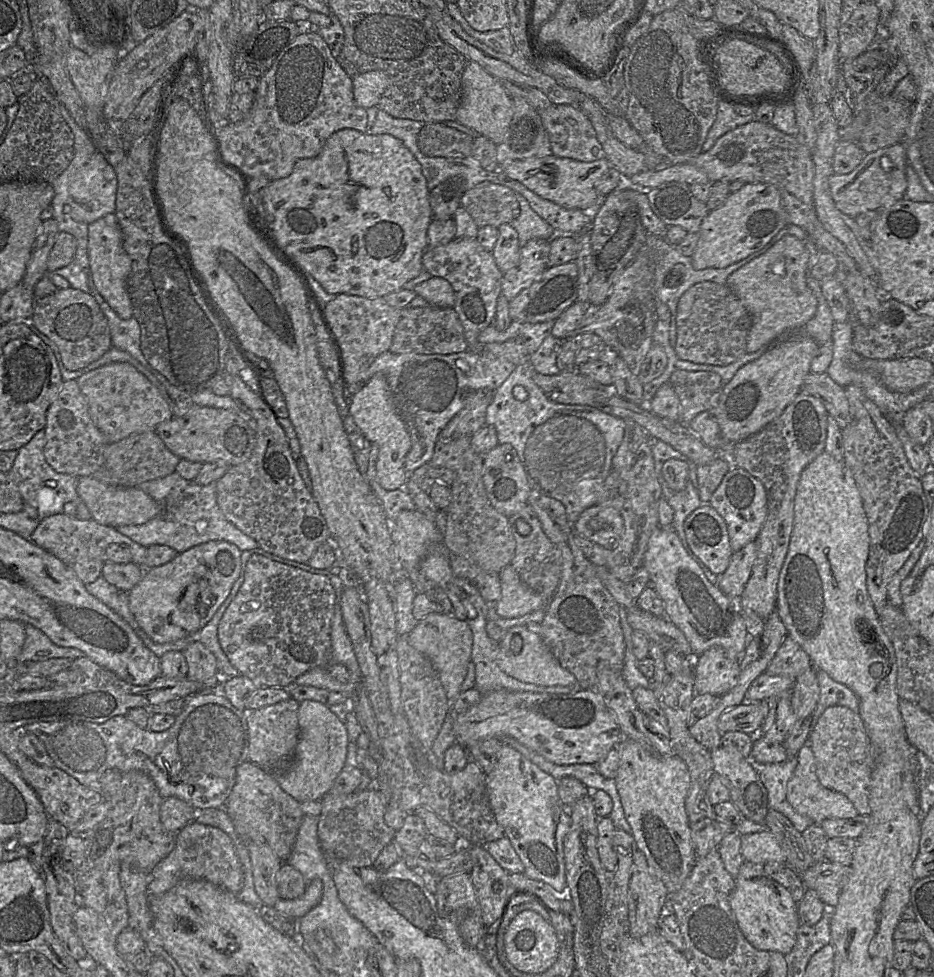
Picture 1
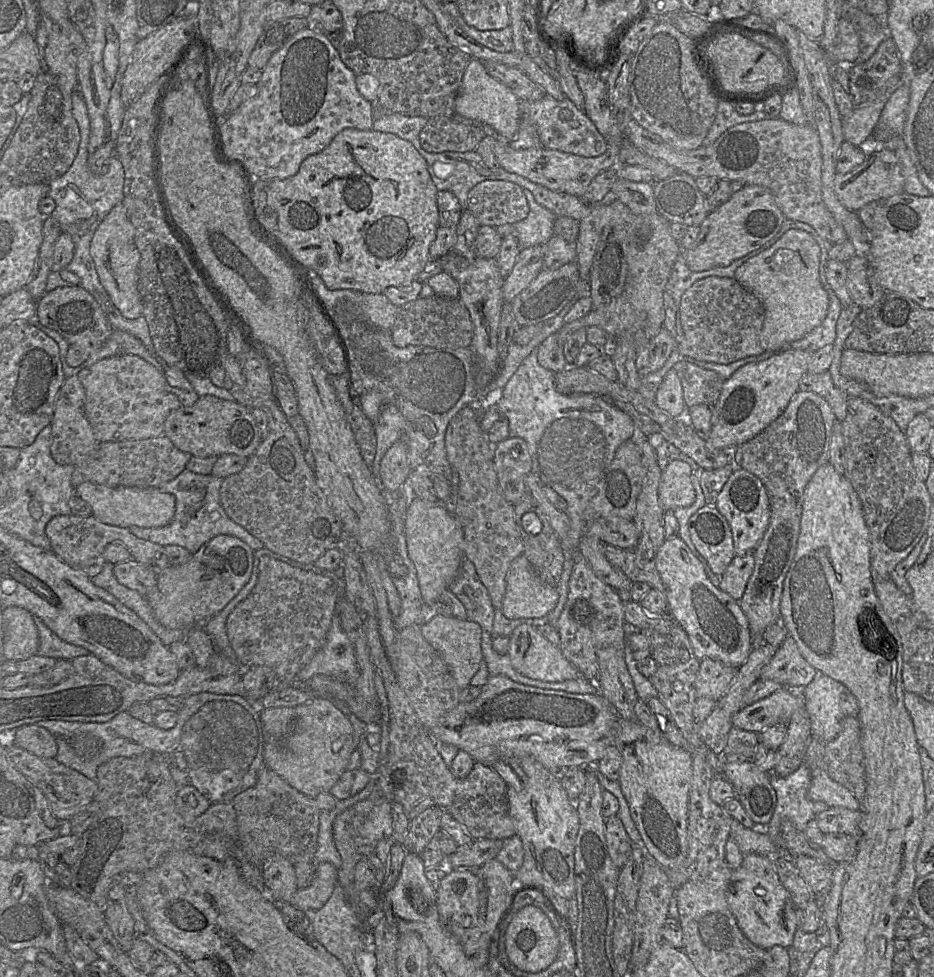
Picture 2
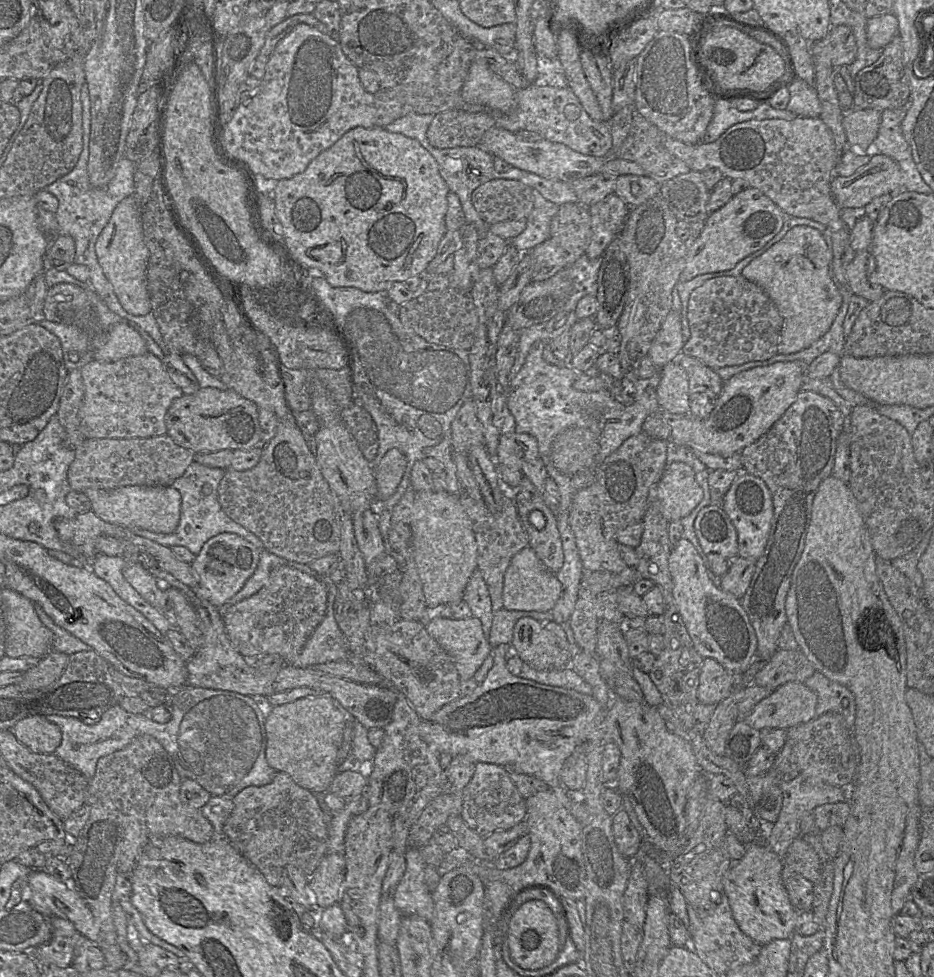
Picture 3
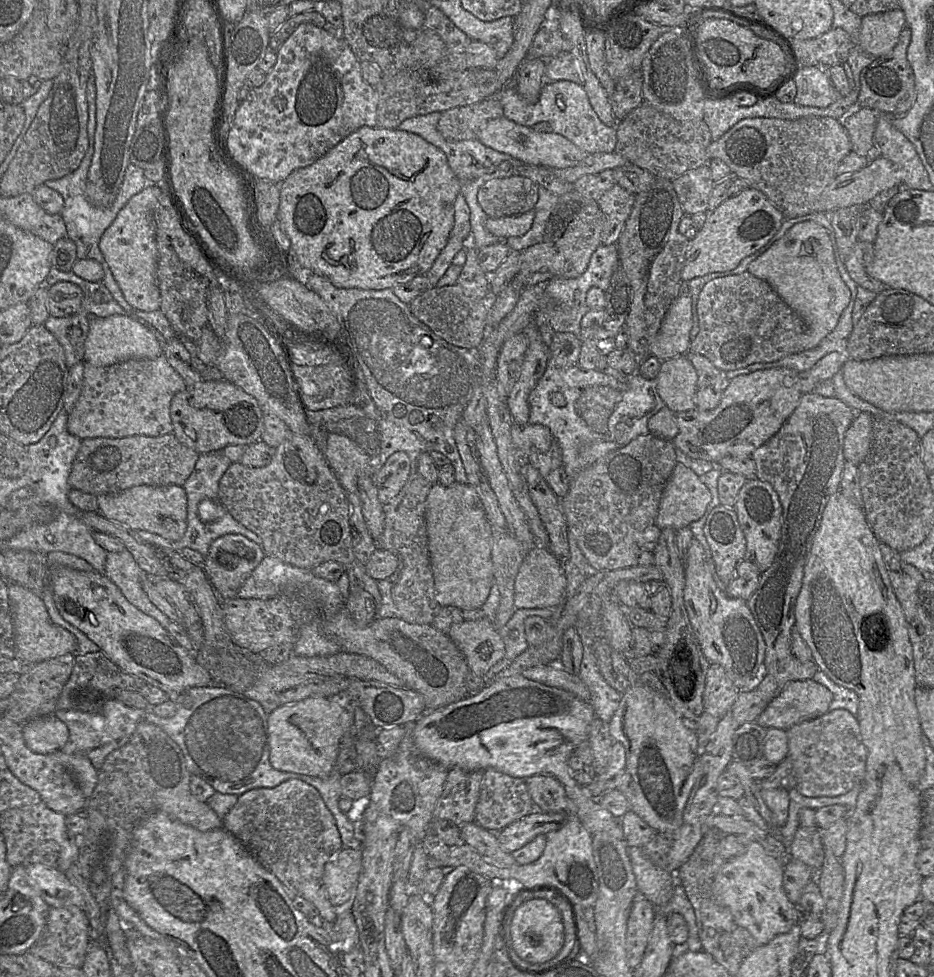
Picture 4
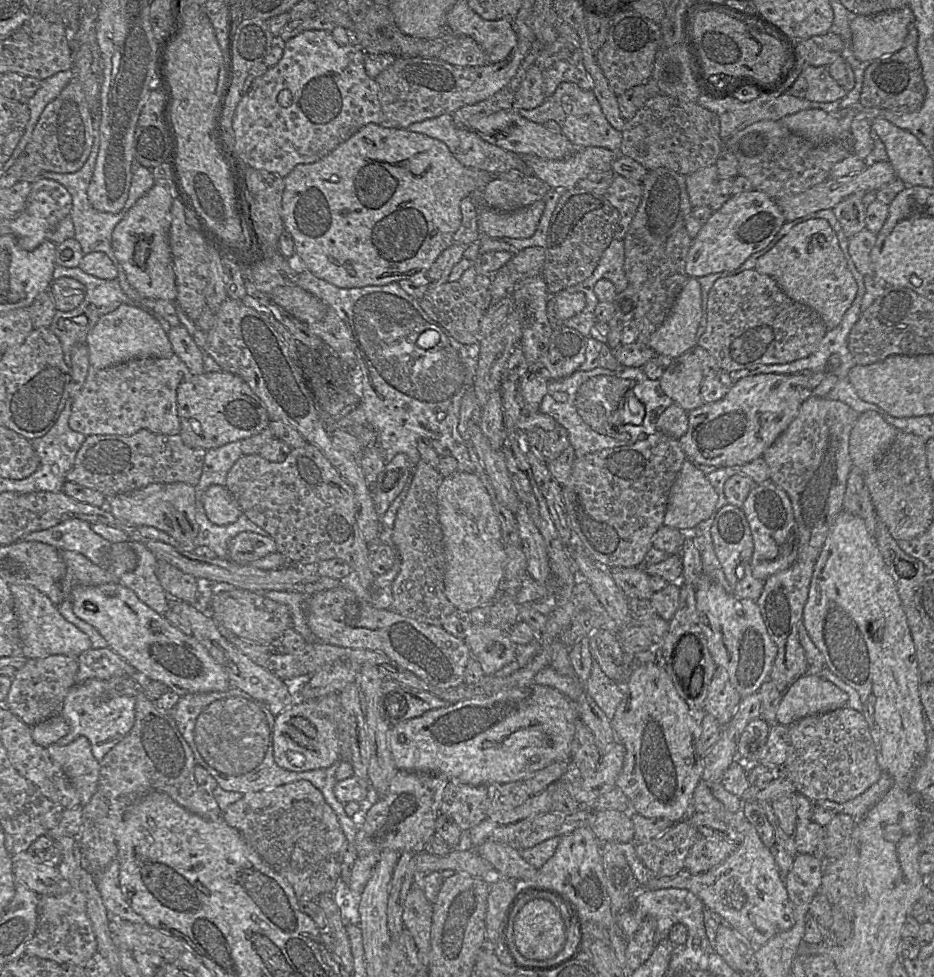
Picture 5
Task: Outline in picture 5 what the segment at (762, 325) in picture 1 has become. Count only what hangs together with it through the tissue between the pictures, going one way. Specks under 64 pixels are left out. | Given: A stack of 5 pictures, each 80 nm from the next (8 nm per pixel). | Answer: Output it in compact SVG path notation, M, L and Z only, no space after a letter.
M820 218L794 226L771 250L758 259L754 269L775 280L792 300L814 309L828 331L842 321L857 294L857 283L848 268L837 235L830 224Z

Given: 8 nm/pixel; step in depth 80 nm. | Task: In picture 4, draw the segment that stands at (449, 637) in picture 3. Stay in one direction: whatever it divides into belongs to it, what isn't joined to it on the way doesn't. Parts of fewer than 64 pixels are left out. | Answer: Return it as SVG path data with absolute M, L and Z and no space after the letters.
M485 617L454 624L446 634L464 655L469 670L478 676L505 658L505 643L499 629Z

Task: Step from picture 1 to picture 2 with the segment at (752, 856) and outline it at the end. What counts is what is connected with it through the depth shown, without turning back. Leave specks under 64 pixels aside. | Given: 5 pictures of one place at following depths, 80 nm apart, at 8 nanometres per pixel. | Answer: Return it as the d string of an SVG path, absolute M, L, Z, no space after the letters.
M735 819L731 820L730 837L737 843L744 855L757 853L764 856L776 856L779 852L767 833L747 828Z

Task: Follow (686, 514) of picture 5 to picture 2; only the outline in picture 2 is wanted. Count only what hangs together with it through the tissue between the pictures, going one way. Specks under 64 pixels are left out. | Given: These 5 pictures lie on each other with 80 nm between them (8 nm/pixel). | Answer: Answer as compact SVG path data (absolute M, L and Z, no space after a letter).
M673 460L661 474L659 500L664 511L690 506L696 498L693 470L682 460Z

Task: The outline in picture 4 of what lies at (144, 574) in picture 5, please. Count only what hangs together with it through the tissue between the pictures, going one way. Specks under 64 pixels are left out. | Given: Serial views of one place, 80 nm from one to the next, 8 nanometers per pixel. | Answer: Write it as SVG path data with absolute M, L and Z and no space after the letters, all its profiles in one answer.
M128 550L108 553L103 574L121 590L132 605L156 619L163 628L169 626L171 620L151 602L144 591L142 570Z

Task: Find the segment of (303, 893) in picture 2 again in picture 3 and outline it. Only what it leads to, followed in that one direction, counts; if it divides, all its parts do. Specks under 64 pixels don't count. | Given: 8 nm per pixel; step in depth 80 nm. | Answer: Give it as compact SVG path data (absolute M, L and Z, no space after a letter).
M328 853L322 858L308 882L315 895L318 910L323 910L338 903L345 871L344 855Z

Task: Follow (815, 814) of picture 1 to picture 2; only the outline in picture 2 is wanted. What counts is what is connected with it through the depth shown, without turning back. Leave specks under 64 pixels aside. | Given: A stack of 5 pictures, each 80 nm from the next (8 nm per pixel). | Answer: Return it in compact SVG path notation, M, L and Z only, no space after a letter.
M825 769L811 770L808 796L813 801L822 801L828 807L840 806L850 810L860 810L856 797L843 785L832 780Z

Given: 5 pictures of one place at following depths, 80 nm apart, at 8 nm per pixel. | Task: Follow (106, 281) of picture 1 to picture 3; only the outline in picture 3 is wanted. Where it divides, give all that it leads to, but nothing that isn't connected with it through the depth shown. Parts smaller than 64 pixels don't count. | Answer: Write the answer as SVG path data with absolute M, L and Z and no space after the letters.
M134 194L124 198L116 206L97 238L95 251L99 265L113 286L123 309L134 316L150 313L151 303L147 288L149 250L144 241L139 202Z

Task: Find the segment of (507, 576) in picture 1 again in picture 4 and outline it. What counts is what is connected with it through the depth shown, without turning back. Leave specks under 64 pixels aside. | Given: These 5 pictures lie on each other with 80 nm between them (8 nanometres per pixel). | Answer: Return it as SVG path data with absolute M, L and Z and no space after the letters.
M546 548L528 551L515 579L514 606L557 607L565 602L567 579L562 563Z

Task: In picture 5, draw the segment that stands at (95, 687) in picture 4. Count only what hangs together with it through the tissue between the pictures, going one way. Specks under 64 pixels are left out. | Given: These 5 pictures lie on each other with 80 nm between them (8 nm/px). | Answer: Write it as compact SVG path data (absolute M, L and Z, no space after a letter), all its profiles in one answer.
M109 647L88 649L78 657L75 684L89 679L108 680L112 677L134 677L138 672Z

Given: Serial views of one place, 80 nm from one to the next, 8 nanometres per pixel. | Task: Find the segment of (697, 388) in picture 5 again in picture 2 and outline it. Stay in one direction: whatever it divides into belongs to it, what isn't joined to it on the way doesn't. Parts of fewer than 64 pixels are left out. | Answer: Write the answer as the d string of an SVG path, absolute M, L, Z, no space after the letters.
M674 368L665 374L656 393L655 404L673 418L683 420L683 415L688 413L681 381Z

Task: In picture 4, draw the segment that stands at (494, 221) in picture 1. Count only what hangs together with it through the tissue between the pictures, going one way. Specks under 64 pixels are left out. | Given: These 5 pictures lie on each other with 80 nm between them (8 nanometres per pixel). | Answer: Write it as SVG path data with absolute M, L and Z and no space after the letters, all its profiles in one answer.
M523 176L494 178L480 187L477 201L489 218L515 216L534 209L539 187Z

